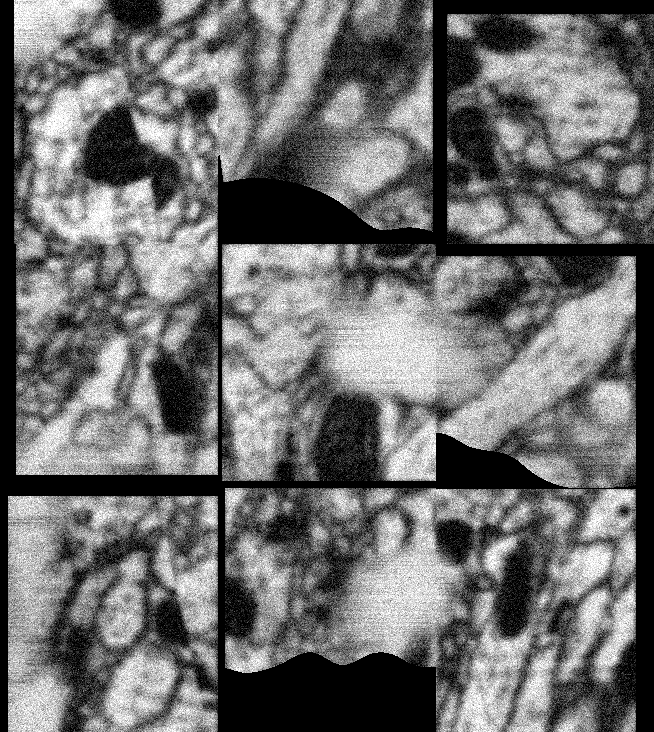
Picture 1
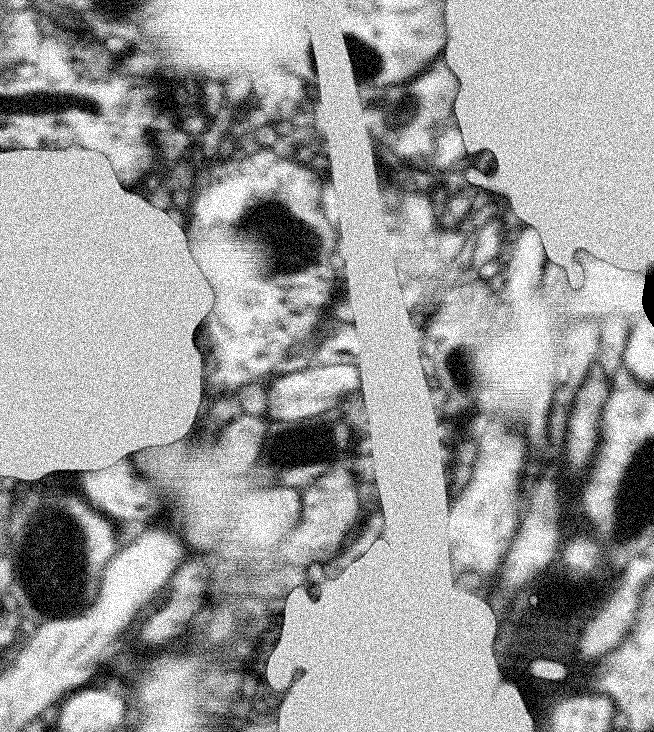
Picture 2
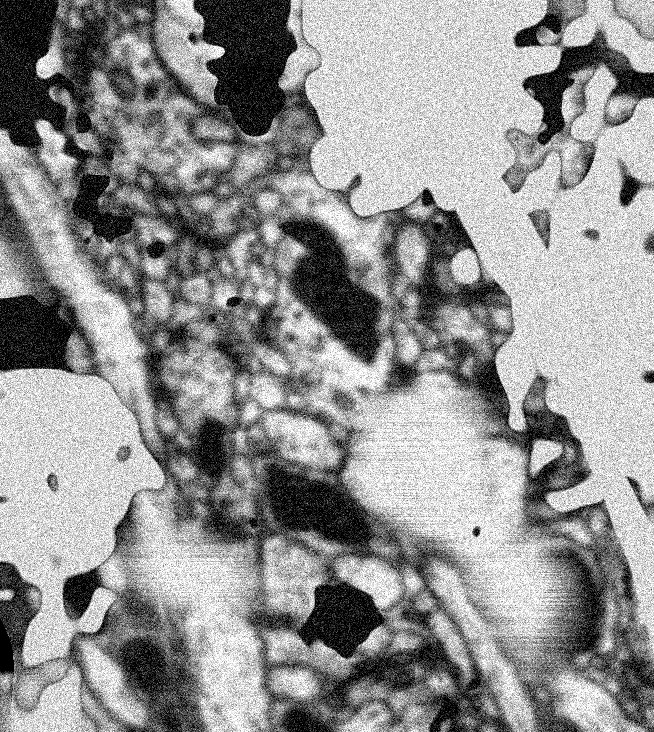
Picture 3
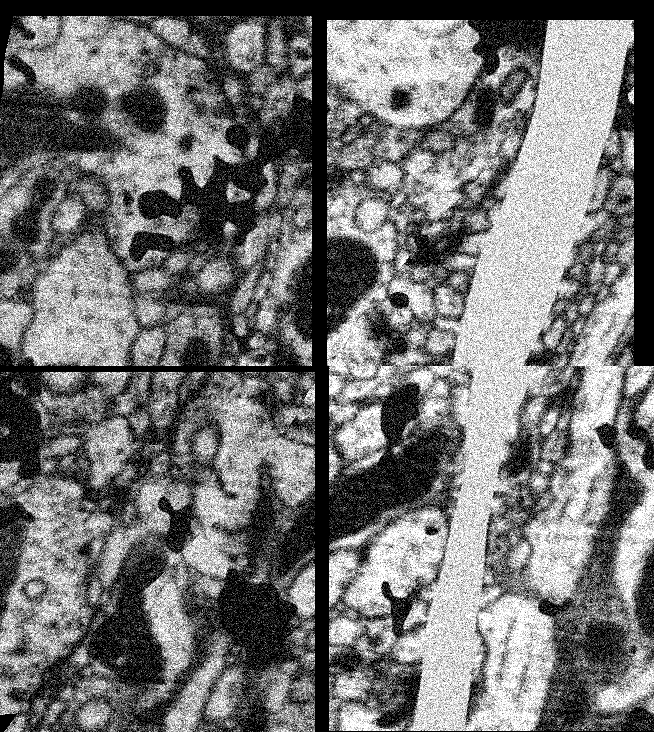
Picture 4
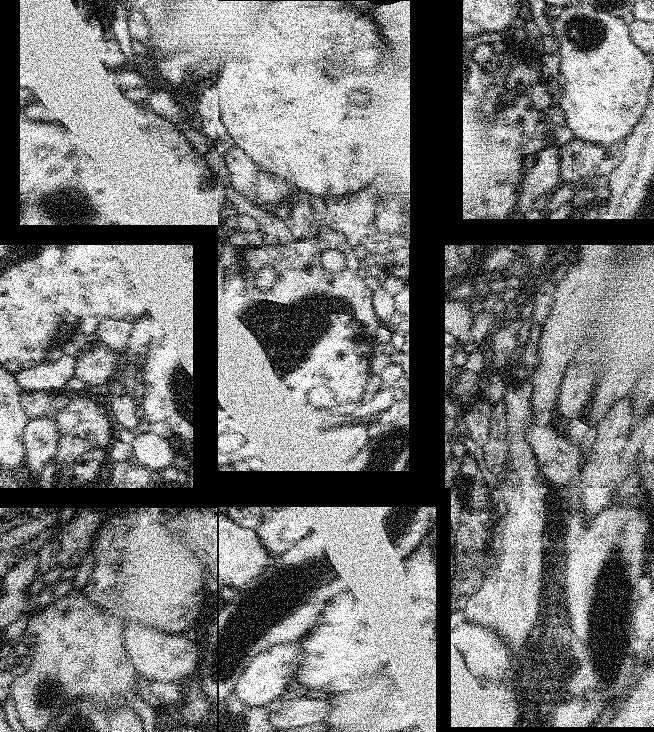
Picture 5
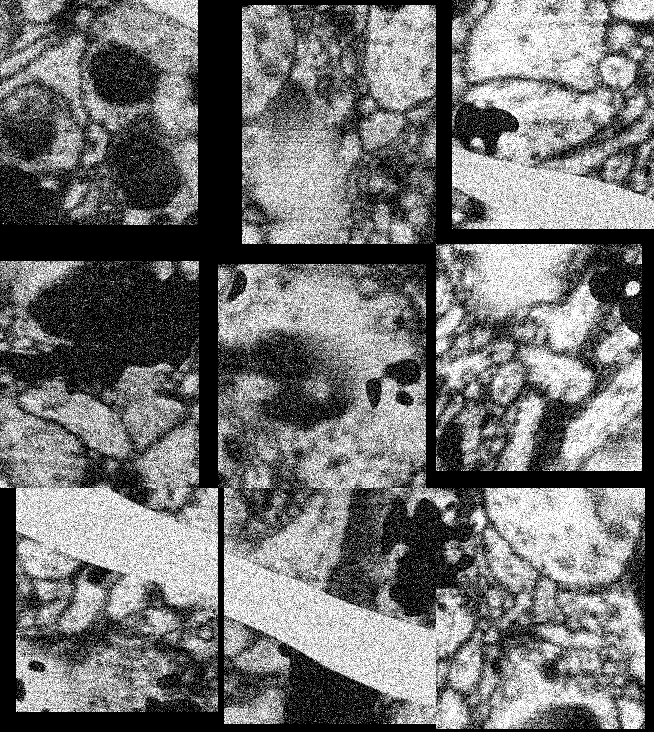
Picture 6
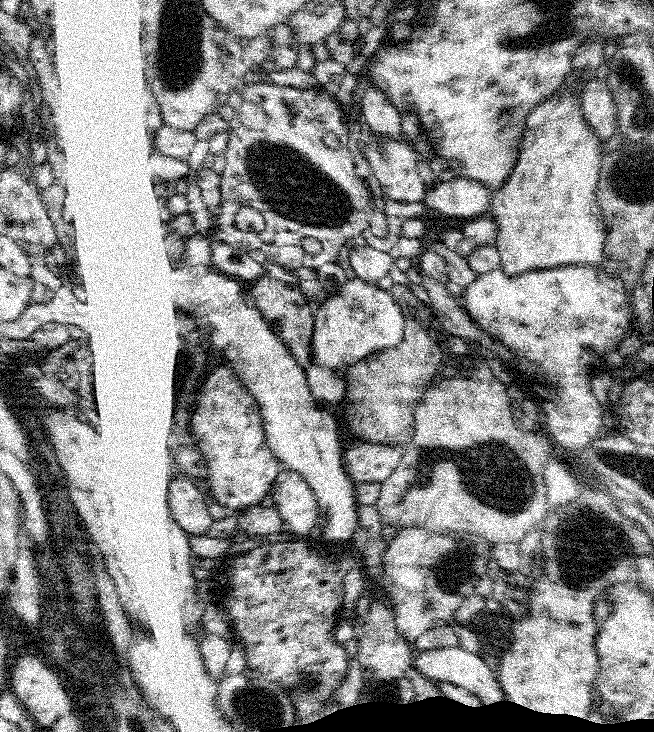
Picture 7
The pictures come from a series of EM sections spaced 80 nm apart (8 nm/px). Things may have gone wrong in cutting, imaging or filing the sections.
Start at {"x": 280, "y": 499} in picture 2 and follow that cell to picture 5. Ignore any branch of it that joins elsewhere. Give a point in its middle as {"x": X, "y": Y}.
{"x": 261, "y": 681}

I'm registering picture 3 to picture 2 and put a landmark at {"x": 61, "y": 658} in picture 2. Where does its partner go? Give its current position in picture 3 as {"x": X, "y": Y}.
{"x": 568, "y": 695}

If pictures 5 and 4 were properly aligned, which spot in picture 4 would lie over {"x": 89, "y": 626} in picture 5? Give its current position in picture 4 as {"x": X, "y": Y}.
{"x": 171, "y": 493}

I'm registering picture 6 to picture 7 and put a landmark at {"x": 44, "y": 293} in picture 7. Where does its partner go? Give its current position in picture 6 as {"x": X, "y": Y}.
{"x": 525, "y": 321}

